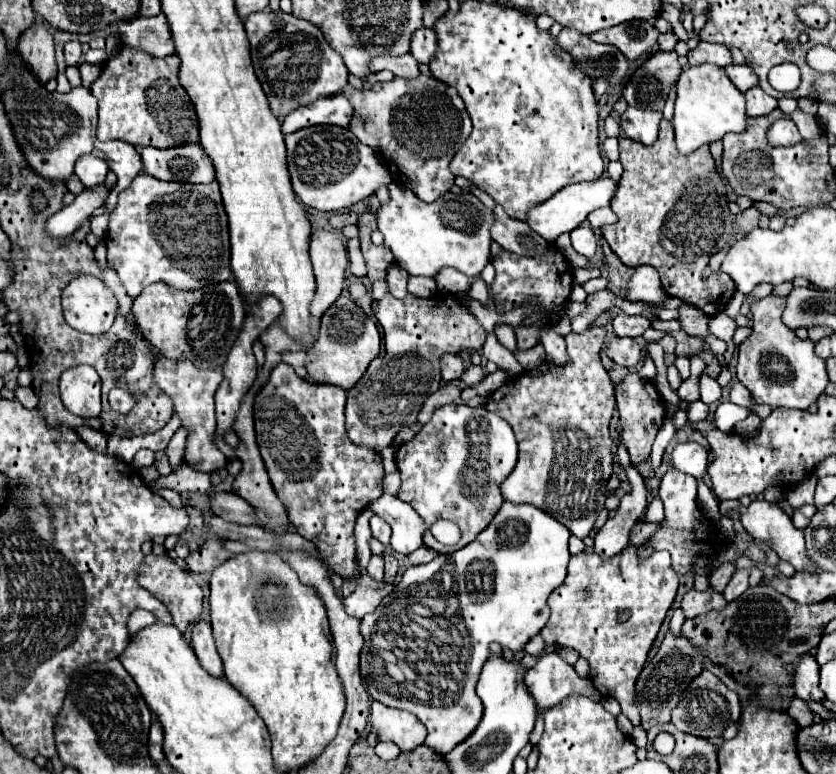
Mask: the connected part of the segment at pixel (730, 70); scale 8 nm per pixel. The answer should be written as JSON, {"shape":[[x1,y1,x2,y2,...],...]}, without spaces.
{"shape":[[727,65,725,67,725,73,735,83,735,87,741,89,743,93,747,89,751,89,751,87,757,85,757,77,755,77,755,73,747,65]]}

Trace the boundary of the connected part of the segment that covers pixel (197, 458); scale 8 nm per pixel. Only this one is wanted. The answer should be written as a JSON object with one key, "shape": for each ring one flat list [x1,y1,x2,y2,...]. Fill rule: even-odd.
{"shape":[[161,357,155,361,153,369,153,385,157,385,165,395,171,397,175,415,181,419,181,427,187,429,187,447,185,447,185,461,195,471,215,471,221,469,227,459,215,445,215,405,213,395,223,381,223,369,197,369,191,361,183,359,167,359]]}

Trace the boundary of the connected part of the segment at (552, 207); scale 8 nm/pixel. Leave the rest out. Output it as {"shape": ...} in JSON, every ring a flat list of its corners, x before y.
{"shape":[[601,177,601,179,595,179,595,181,581,181,581,183,567,185,567,187,559,189,547,201,531,205,527,209,525,223,531,229,535,229,535,233,539,233,541,237,545,237,547,241,555,241,561,233,573,231,577,225,581,225,593,209,607,207,609,201,611,201,611,197,613,197,613,193,615,193,615,189,617,189,617,183,613,179,609,179,609,177]]}

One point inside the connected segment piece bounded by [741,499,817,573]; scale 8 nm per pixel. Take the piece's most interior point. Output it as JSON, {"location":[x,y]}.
{"location":[765,522]}

